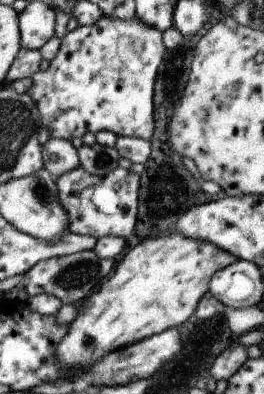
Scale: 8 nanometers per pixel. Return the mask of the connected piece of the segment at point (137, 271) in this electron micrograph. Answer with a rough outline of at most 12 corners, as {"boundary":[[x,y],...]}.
{"boundary":[[142,239],[75,306],[55,362],[85,368],[181,325],[236,261]]}

